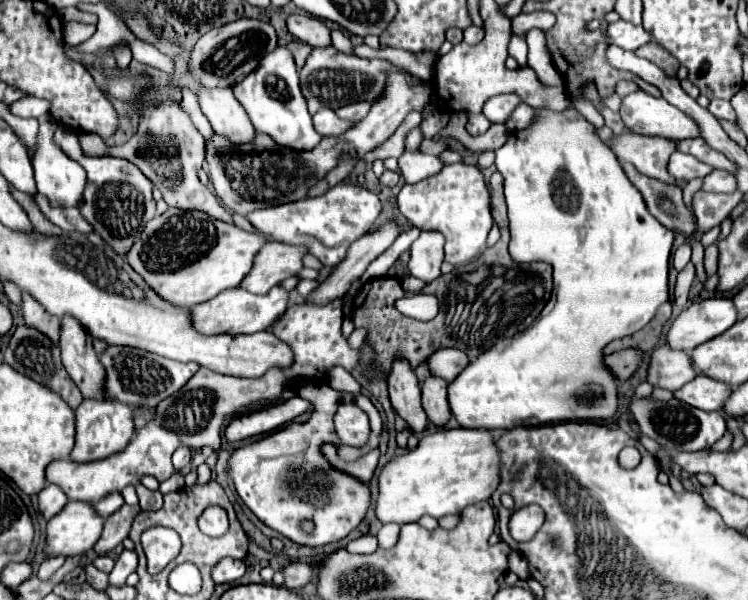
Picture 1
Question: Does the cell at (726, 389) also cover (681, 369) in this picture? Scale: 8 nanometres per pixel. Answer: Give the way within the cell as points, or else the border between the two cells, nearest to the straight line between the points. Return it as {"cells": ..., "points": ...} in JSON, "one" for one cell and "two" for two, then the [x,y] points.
{"cells":"two","points":[[674,393],[676,390],[682,388],[682,386],[688,384],[688,382],[694,380],[694,378],[696,378],[696,376],[699,376],[700,374]]}

